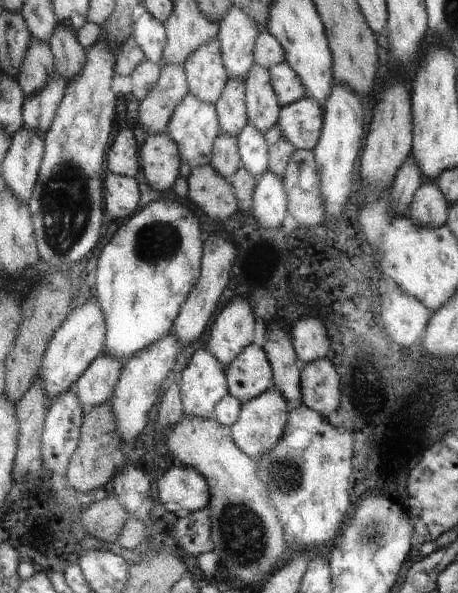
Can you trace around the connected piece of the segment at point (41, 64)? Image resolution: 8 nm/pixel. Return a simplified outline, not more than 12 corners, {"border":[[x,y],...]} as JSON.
{"border":[[32,38],[17,77],[26,97],[55,72],[52,47]]}

